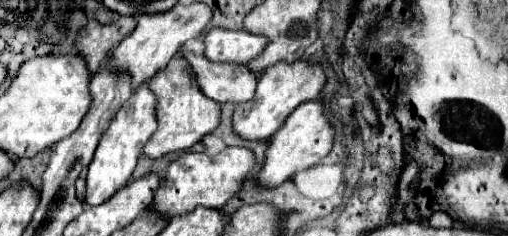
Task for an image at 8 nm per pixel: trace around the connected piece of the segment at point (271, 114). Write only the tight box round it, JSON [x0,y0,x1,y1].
[233,59,325,141]

